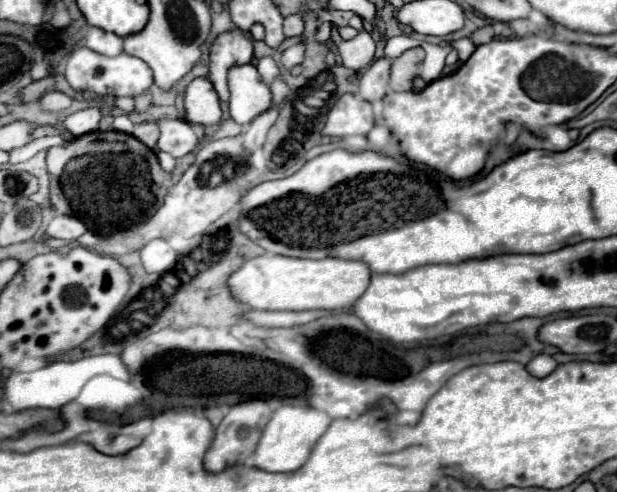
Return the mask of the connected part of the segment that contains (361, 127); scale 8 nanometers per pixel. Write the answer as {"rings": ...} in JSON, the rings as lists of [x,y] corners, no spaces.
{"rings":[[[344,94],[340,96],[332,110],[328,112],[328,120],[324,126],[324,134],[326,136],[336,136],[336,138],[344,138],[344,136],[366,136],[372,126],[374,126],[374,112],[372,112],[372,104],[366,100],[356,100],[356,94]]]}

